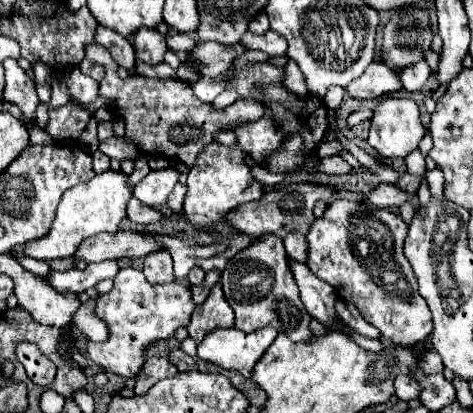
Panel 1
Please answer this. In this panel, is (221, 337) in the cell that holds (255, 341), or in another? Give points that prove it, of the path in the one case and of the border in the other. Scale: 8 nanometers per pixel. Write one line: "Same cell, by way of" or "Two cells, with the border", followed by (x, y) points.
Same cell, by way of (249, 354)

